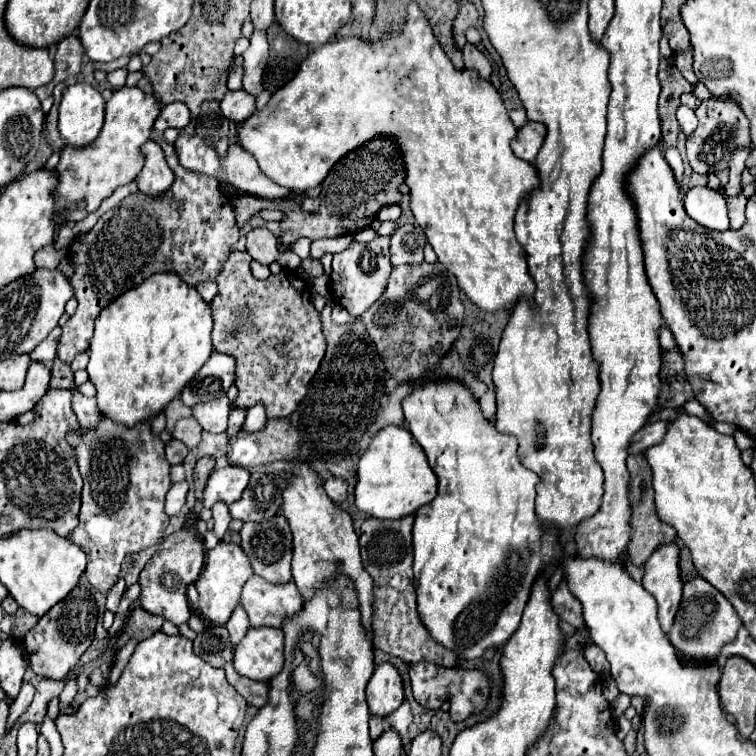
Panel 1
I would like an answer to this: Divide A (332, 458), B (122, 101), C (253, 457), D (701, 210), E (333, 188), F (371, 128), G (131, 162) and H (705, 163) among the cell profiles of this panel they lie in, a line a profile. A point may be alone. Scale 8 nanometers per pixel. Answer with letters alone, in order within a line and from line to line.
A C
B G
D
E
F
H

